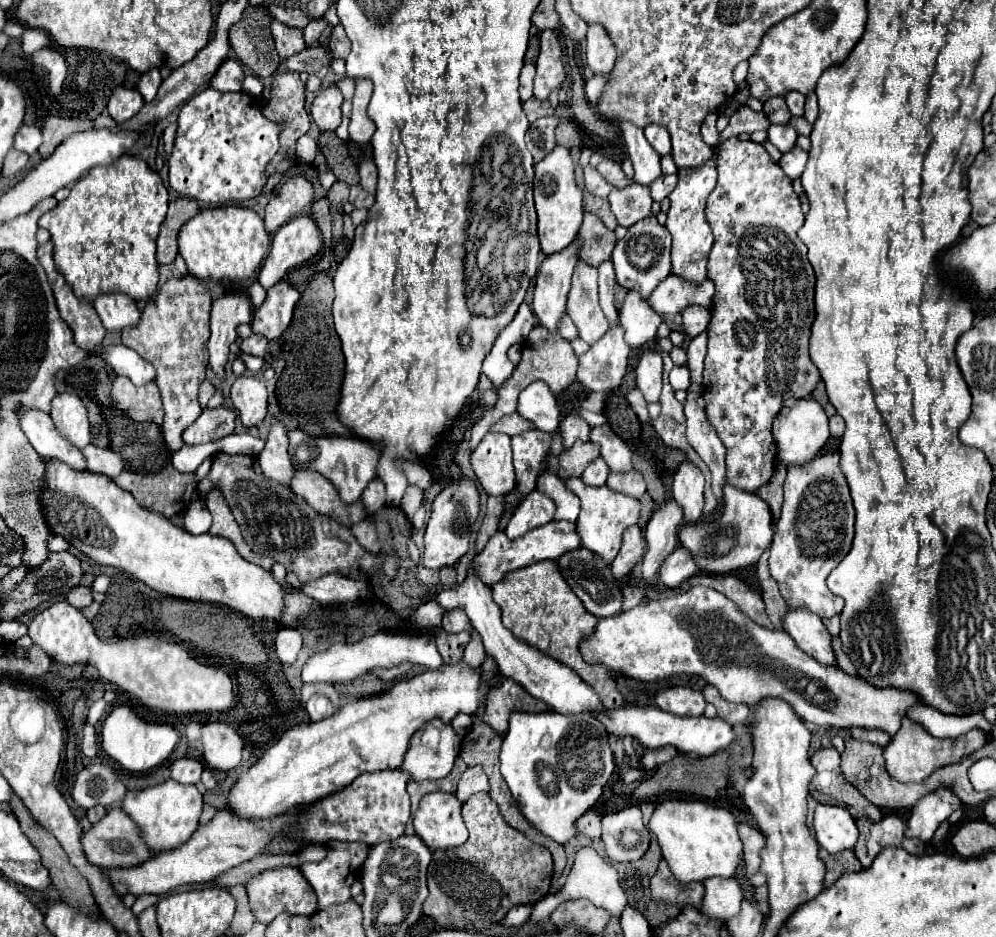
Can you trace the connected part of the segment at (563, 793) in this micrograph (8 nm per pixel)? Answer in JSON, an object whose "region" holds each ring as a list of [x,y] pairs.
{"region":[[[511,713],[499,761],[501,775],[525,819],[557,843],[573,837],[573,823],[597,803],[615,769],[607,731],[589,713]]]}

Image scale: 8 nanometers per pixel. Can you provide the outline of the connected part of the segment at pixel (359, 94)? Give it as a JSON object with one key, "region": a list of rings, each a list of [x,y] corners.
{"region":[[[357,79],[357,89],[353,97],[353,115],[349,123],[349,137],[355,143],[369,143],[375,133],[375,125],[367,117],[371,89],[373,89],[373,83],[369,79]]]}

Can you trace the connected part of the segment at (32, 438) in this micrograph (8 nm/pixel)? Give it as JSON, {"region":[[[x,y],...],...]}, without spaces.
{"region":[[[21,407],[17,411],[17,415],[19,415],[21,431],[25,433],[25,437],[29,439],[29,443],[41,457],[63,461],[77,471],[87,469],[85,459],[81,457],[81,451],[75,445],[69,445],[69,441],[65,441],[57,433],[57,429],[47,413],[43,413],[39,409]]]}

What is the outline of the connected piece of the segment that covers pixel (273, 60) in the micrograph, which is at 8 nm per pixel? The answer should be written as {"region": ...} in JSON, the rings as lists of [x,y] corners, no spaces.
{"region":[[[265,5],[247,7],[245,19],[229,29],[229,45],[255,75],[271,77],[279,65],[271,35],[271,11]]]}

